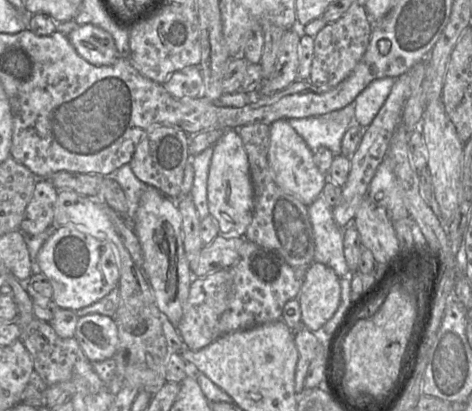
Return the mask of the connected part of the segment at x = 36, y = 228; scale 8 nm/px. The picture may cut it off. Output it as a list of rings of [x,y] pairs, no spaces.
[[[48,178],[37,179],[20,225],[20,230],[27,237],[36,236],[51,226],[58,191]]]

